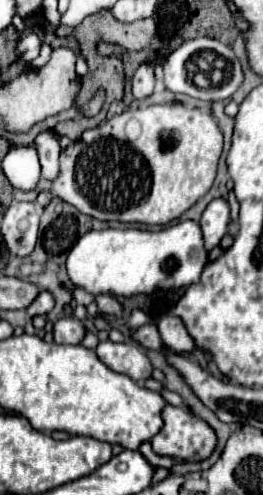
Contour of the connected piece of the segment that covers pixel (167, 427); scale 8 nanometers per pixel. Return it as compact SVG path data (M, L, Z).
M166 404L164 410L162 410L162 418L164 418L164 426L152 438L152 448L154 448L156 454L172 456L172 458L176 458L180 462L202 462L214 452L216 432L208 426L208 422L204 422L202 418L198 418L190 410Z

